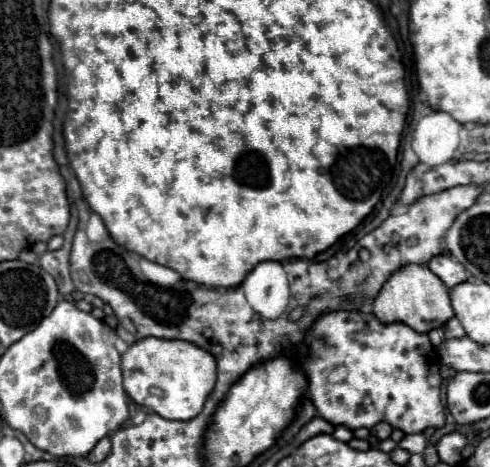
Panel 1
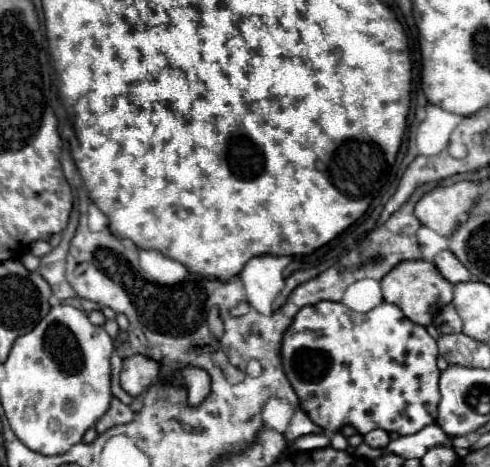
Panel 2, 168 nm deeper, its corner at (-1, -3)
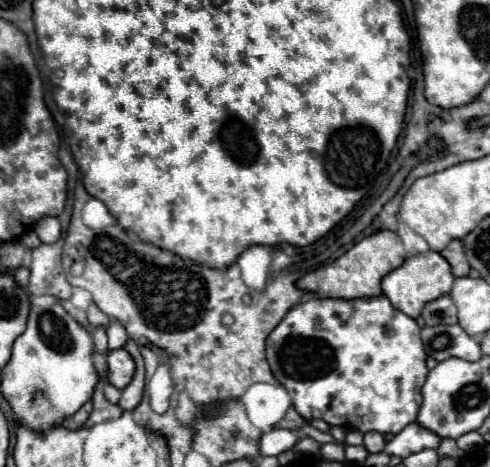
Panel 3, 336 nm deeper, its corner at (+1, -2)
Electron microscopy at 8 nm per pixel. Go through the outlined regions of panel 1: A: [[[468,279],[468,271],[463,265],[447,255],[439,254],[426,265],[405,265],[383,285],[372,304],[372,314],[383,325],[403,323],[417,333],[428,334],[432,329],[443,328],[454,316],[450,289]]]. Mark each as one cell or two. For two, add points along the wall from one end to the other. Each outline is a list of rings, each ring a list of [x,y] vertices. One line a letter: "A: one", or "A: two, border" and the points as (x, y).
A: two, border (427, 264), (426, 266), (449, 290)

